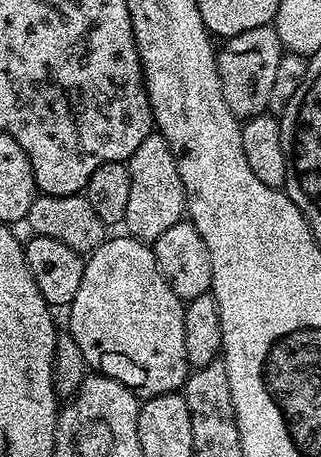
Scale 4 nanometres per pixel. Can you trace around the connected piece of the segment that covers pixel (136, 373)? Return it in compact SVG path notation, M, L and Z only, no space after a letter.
M109 238L87 256L82 285L78 285L78 293L67 312L67 330L78 341L85 364L93 372L118 381L140 397L179 392L190 375L184 340L185 304L170 289L166 277L162 277L151 246L138 239L123 238Z

